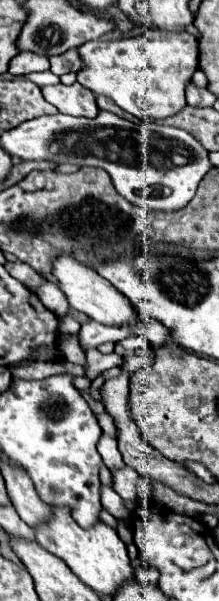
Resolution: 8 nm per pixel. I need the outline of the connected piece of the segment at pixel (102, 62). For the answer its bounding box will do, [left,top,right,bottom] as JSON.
[78,30,198,120]

